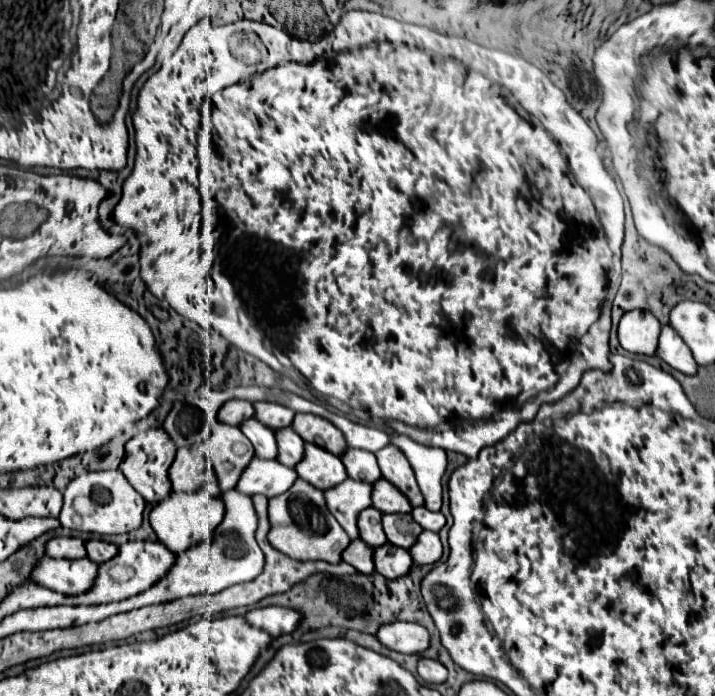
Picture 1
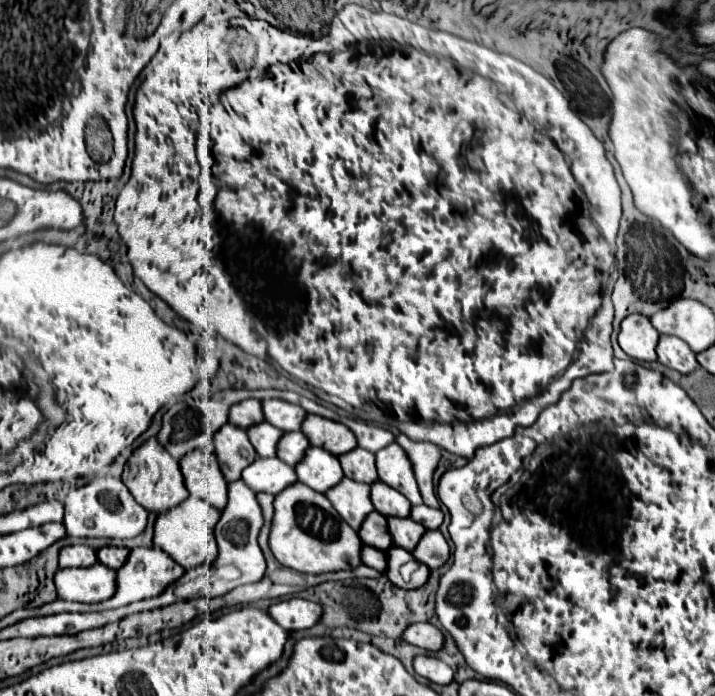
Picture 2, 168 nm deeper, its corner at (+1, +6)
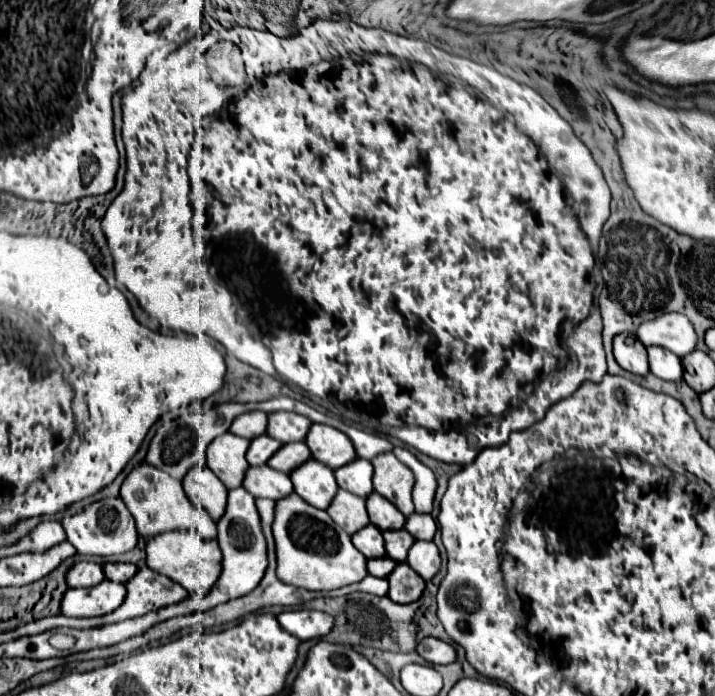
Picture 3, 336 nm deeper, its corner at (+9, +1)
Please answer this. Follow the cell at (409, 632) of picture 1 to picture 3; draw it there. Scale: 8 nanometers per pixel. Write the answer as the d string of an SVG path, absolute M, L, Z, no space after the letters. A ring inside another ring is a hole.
M428 637L428 639L422 639L418 645L416 645L416 653L422 655L428 663L434 663L434 665L444 665L444 663L452 663L456 659L456 651L450 643L442 641L442 639L436 639L436 637Z

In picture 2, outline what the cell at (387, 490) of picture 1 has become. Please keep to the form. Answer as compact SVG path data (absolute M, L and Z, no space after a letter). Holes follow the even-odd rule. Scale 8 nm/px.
M380 480L372 484L372 504L386 518L388 516L406 518L406 516L410 516L410 508L412 508L412 504L408 502L406 496L398 494L398 490L386 486Z

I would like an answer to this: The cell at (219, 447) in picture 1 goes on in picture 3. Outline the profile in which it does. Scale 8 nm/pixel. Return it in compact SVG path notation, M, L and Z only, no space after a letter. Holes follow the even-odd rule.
M226 431L218 435L214 443L208 445L208 467L226 485L226 489L242 485L244 473L248 469L246 461L248 443L250 443L248 439Z

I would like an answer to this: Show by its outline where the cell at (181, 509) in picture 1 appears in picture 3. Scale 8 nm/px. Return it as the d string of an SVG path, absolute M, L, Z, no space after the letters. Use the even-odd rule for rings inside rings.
M180 529L180 531L166 531L162 535L154 535L146 543L146 565L172 581L180 583L184 589L194 591L198 595L206 595L210 587L216 583L220 575L220 561L222 553L214 539L200 539L194 529Z

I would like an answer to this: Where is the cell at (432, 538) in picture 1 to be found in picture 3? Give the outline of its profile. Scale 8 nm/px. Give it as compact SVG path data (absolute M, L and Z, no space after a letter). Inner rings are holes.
M416 541L408 551L406 563L424 579L432 579L440 569L440 553L432 541Z

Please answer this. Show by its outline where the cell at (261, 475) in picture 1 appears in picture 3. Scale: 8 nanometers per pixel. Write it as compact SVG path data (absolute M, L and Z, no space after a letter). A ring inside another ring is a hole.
M268 465L248 467L242 487L254 497L266 497L266 499L274 499L274 501L282 499L284 495L290 495L294 491L290 477L286 473L274 471Z

